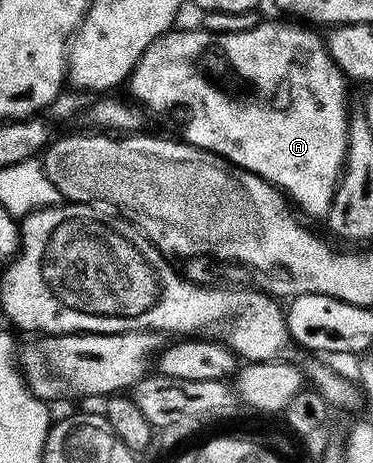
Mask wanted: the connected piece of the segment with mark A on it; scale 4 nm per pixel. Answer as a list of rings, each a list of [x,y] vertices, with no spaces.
[[[264,21],[253,29],[240,29],[237,33],[211,33],[208,29],[180,28],[164,33],[154,43],[150,43],[147,51],[140,56],[140,62],[134,67],[130,78],[130,86],[132,85],[133,95],[141,101],[139,104],[145,110],[148,108],[156,113],[168,113],[171,109],[177,109],[184,116],[182,137],[192,145],[193,150],[203,151],[205,154],[217,153],[218,156],[225,157],[230,164],[237,165],[237,170],[253,173],[255,176],[260,176],[262,180],[268,181],[274,188],[280,190],[300,213],[302,211],[308,217],[320,217],[331,205],[333,208],[337,200],[336,185],[339,184],[340,175],[344,171],[344,156],[348,150],[350,108],[348,109],[348,89],[344,86],[346,76],[329,53],[329,46],[324,41],[320,42],[318,34],[311,33],[308,30],[311,28],[303,24],[288,21]]]

